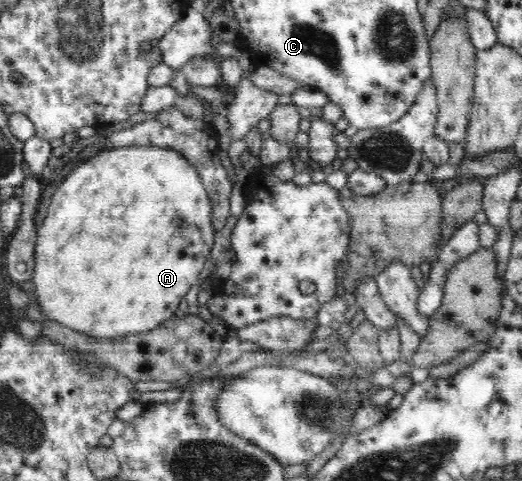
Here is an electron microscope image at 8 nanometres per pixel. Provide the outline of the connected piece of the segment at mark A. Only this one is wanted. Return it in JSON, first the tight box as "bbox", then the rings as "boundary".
{"bbox":[31,147,216,339],"boundary":[[[161,147],[149,148],[149,152],[145,152],[145,148],[129,148],[129,152],[109,152],[109,156],[89,158],[89,164],[85,164],[85,168],[74,169],[51,196],[49,210],[37,230],[35,276],[31,280],[35,284],[43,312],[51,320],[67,328],[101,339],[149,332],[158,324],[176,318],[175,311],[179,302],[183,300],[191,286],[198,284],[198,275],[207,262],[215,232],[216,228],[212,224],[212,205],[209,196],[206,196],[205,185],[201,183],[197,171],[189,166],[185,158],[181,158],[181,155],[173,150]]]}

